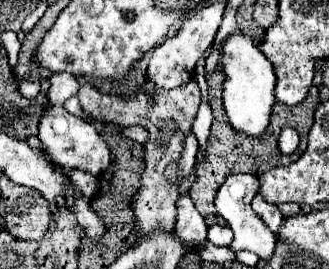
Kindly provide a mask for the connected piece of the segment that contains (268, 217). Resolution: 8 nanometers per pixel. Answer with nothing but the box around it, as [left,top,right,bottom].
[252,193,284,233]

